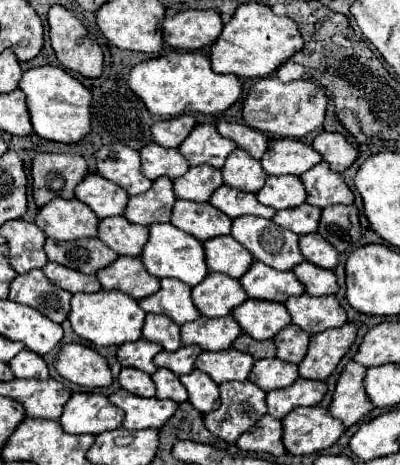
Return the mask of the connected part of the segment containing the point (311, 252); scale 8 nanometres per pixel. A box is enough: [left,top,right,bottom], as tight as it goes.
[300,233,338,269]

